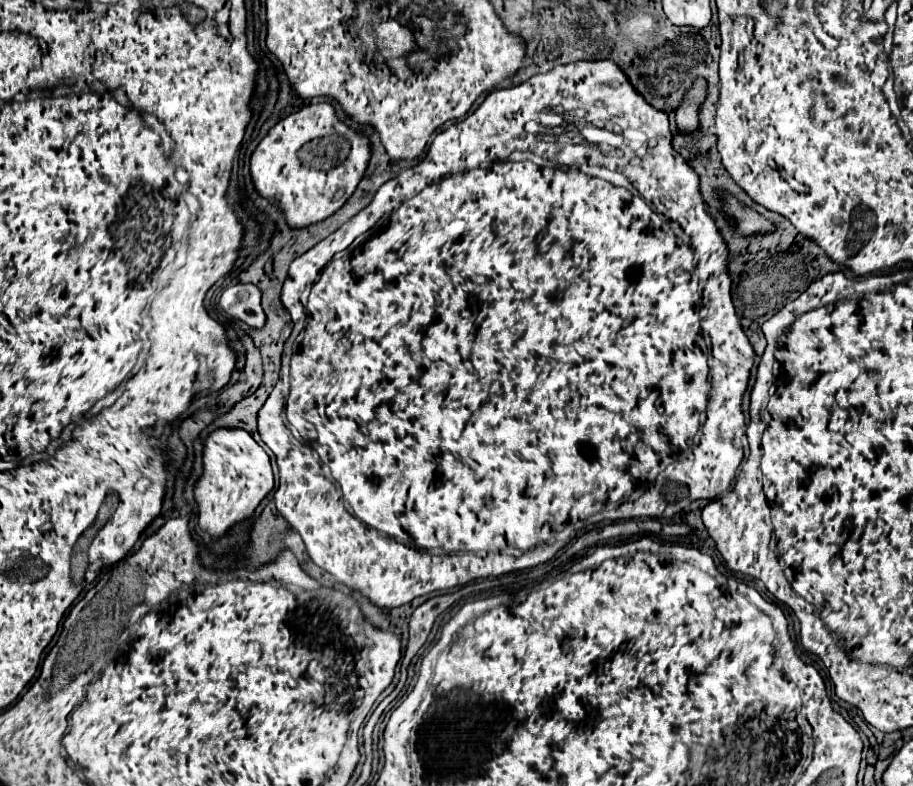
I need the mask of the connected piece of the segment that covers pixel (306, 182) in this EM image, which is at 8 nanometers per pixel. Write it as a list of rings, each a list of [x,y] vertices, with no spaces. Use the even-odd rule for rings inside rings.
[[[328,102],[304,106],[280,120],[250,156],[250,178],[258,196],[274,200],[292,230],[322,222],[356,190],[370,160],[368,140],[346,128]]]

